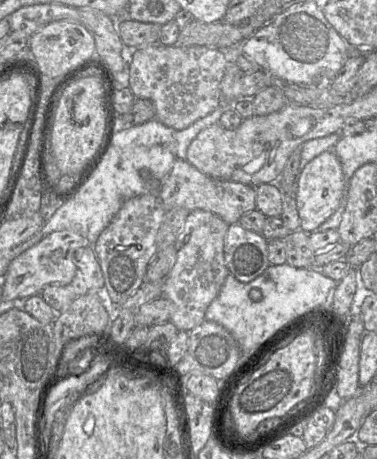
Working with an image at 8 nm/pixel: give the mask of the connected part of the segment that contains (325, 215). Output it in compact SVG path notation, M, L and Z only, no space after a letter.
M333 149L309 161L300 173L295 196L300 229L311 233L325 222L338 209L344 189L345 178L342 166Z

